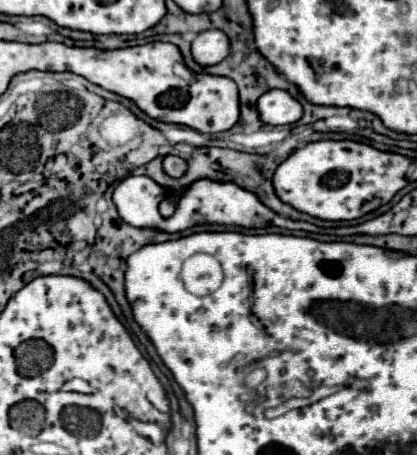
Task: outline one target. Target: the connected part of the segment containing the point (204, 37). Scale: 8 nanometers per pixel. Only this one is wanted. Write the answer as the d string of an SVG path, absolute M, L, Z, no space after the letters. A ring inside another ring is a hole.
M219 29L203 31L193 39L191 55L203 67L217 65L229 55L229 37L225 37Z

